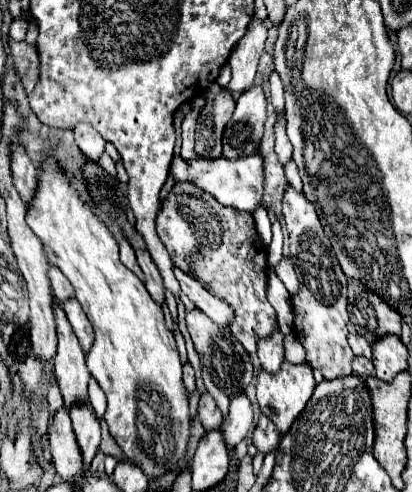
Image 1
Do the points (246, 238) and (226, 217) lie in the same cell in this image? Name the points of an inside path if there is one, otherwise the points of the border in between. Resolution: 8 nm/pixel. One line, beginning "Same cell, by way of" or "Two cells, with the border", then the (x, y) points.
Same cell, by way of (233, 230)

